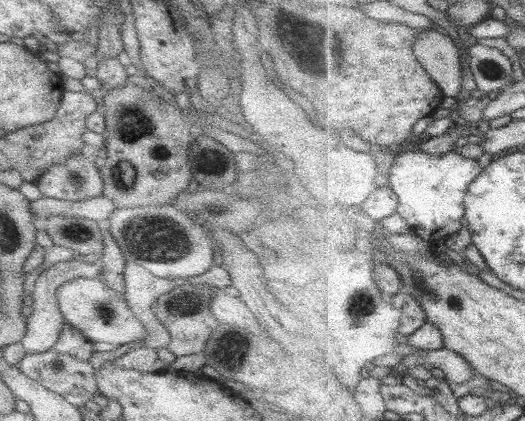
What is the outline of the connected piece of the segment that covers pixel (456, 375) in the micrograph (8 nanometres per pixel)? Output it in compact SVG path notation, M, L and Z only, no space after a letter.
M447 348L405 355L400 360L400 364L395 367L395 372L402 374L402 372L407 372L409 368L419 366L419 364L440 369L445 374L445 379L456 383L466 383L471 380L471 376L476 374L461 354Z

